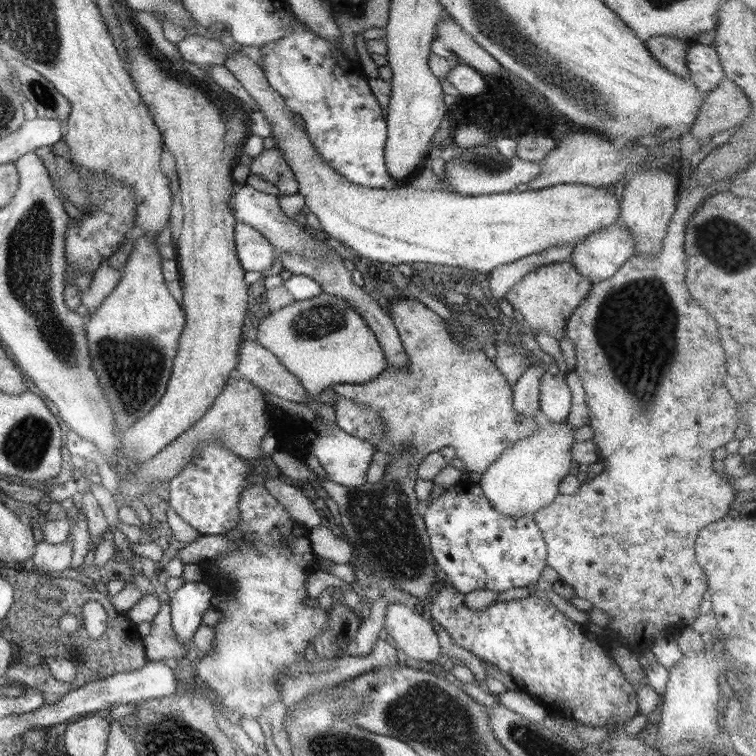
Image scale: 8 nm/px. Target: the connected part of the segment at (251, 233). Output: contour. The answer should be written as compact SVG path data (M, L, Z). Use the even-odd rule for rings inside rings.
M237 222L234 241L236 241L236 257L245 273L264 273L272 267L276 252L258 230L245 222Z

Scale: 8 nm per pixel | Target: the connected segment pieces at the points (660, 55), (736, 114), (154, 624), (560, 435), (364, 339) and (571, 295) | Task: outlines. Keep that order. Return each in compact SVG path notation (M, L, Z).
M651 36L645 42L646 50L668 71L686 80L690 79L690 69L687 65L687 52L691 48L688 40L678 40L676 37Z
M725 78L705 95L701 111L692 125L691 134L699 143L706 143L715 134L740 125L751 113L750 99L732 80Z
M169 602L161 605L158 614L151 622L150 633L148 636L141 638L145 646L147 660L163 660L188 655L188 646L183 646L177 641L176 633L171 623Z
M566 420L551 422L551 425L539 428L532 436L527 436L507 448L482 473L478 482L492 508L508 519L518 519L518 516L534 514L550 506L559 495L560 481L573 473L571 446L576 442L573 429L574 426Z
M324 292L315 299L295 301L278 312L265 313L256 336L298 378L309 400L318 400L325 388L336 384L368 383L386 369L383 350L365 320L346 301Z
M568 260L541 267L526 274L522 281L518 281L518 284L510 288L505 299L514 307L515 311L520 311L519 319L523 319L528 324L527 329L530 333L536 335L538 332L542 332L560 341L566 335L568 317L572 316L572 312L575 312L578 304L586 298L592 284L580 276L574 269L572 260Z

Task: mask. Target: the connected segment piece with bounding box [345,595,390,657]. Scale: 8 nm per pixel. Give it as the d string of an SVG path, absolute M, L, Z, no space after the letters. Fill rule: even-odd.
M383 595L372 602L372 612L363 623L359 625L358 632L348 645L346 655L353 657L368 656L374 648L376 641L379 639L378 634L385 623L386 606L390 603Z

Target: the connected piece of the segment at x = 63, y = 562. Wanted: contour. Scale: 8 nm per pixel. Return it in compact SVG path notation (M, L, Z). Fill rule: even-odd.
M69 538L65 542L50 544L39 542L36 545L34 556L31 558L34 569L41 573L58 573L71 568L72 564L72 541Z

